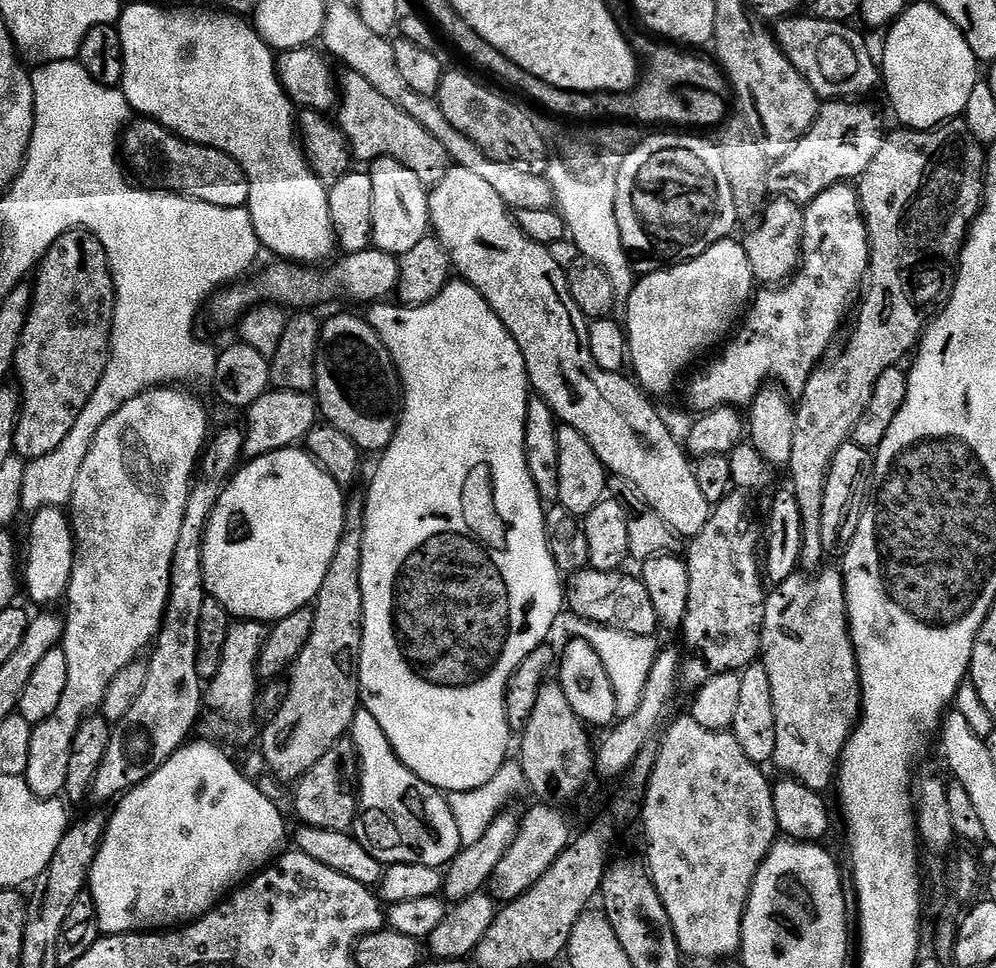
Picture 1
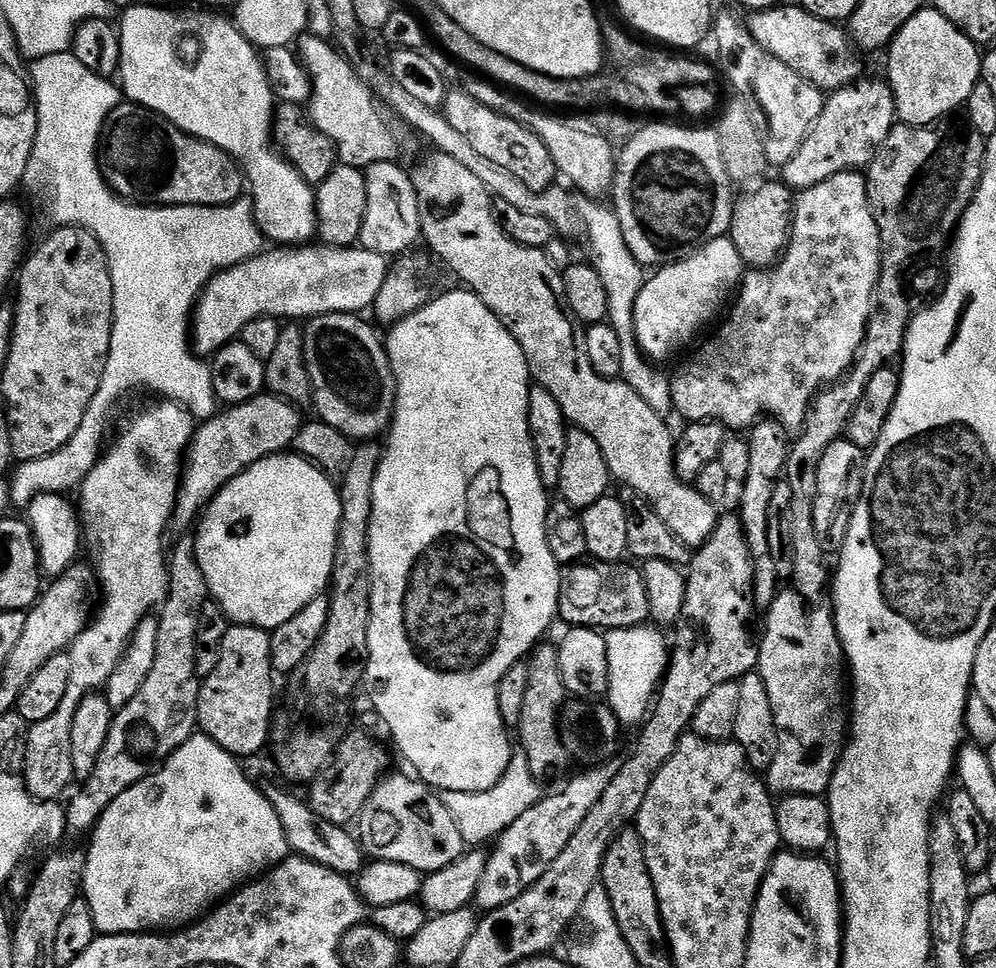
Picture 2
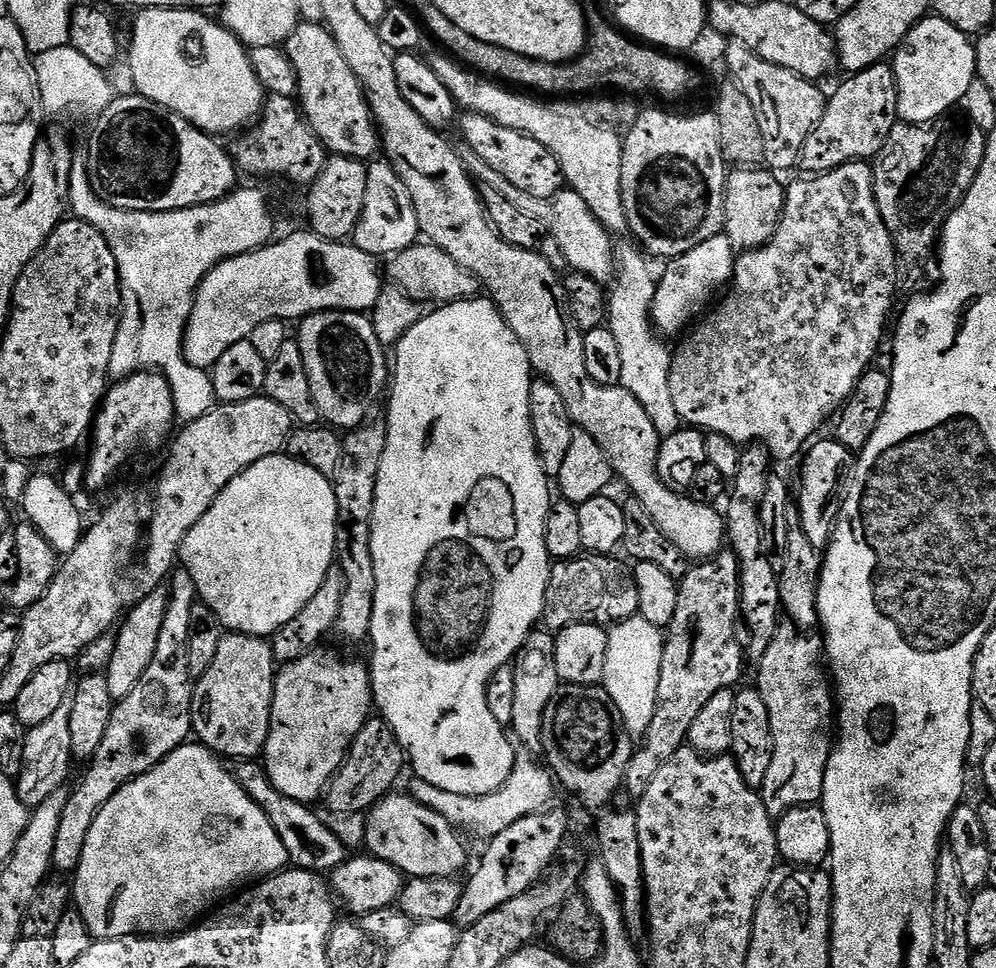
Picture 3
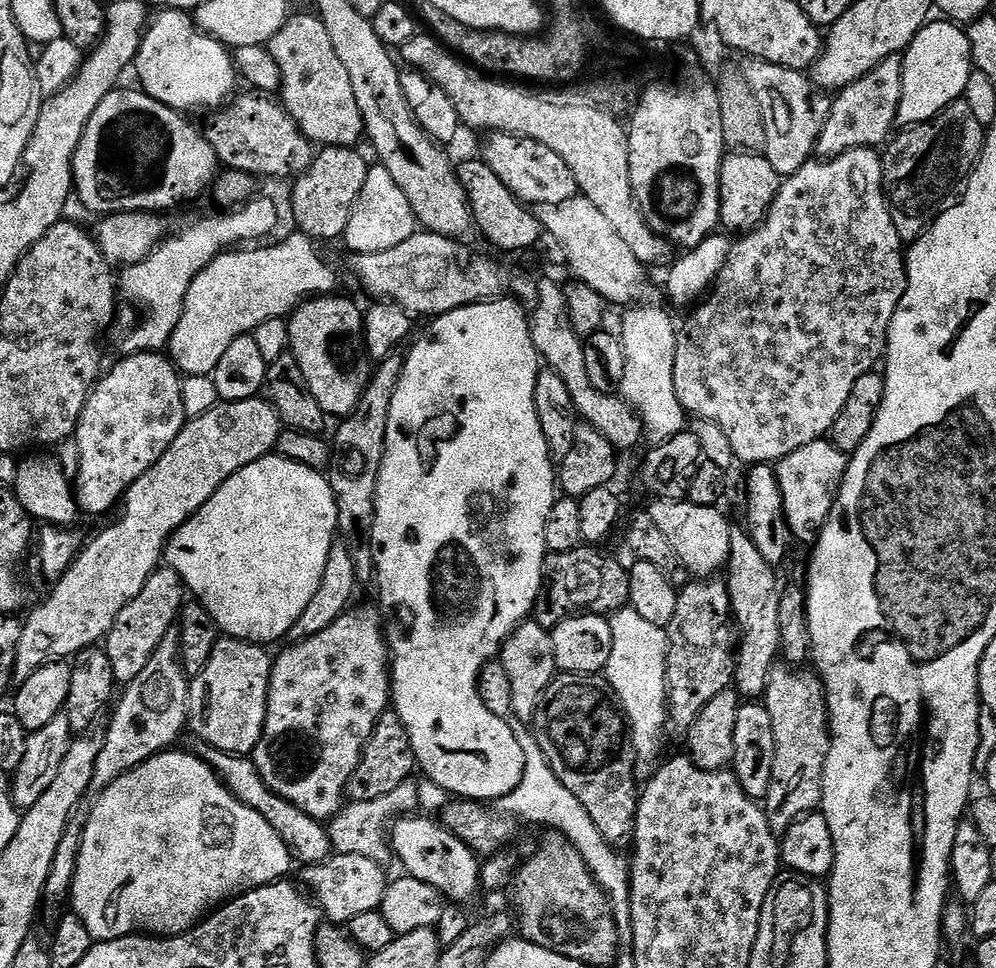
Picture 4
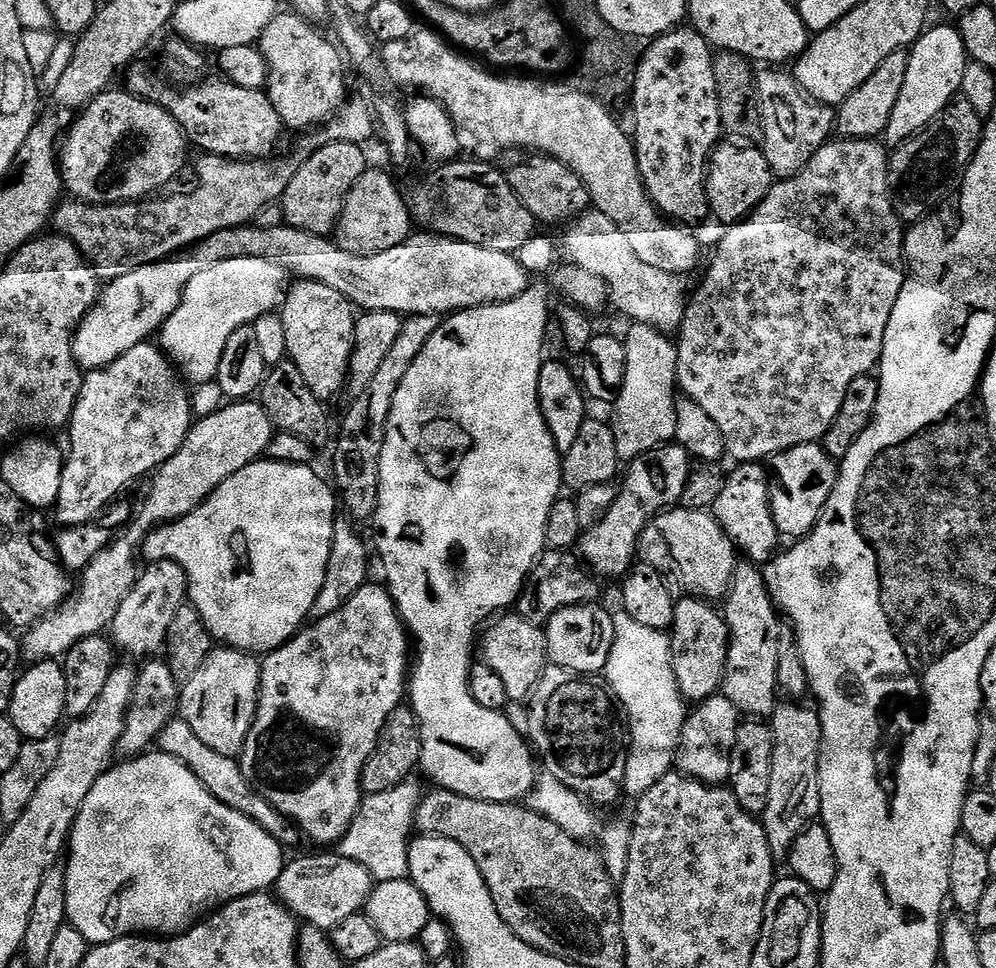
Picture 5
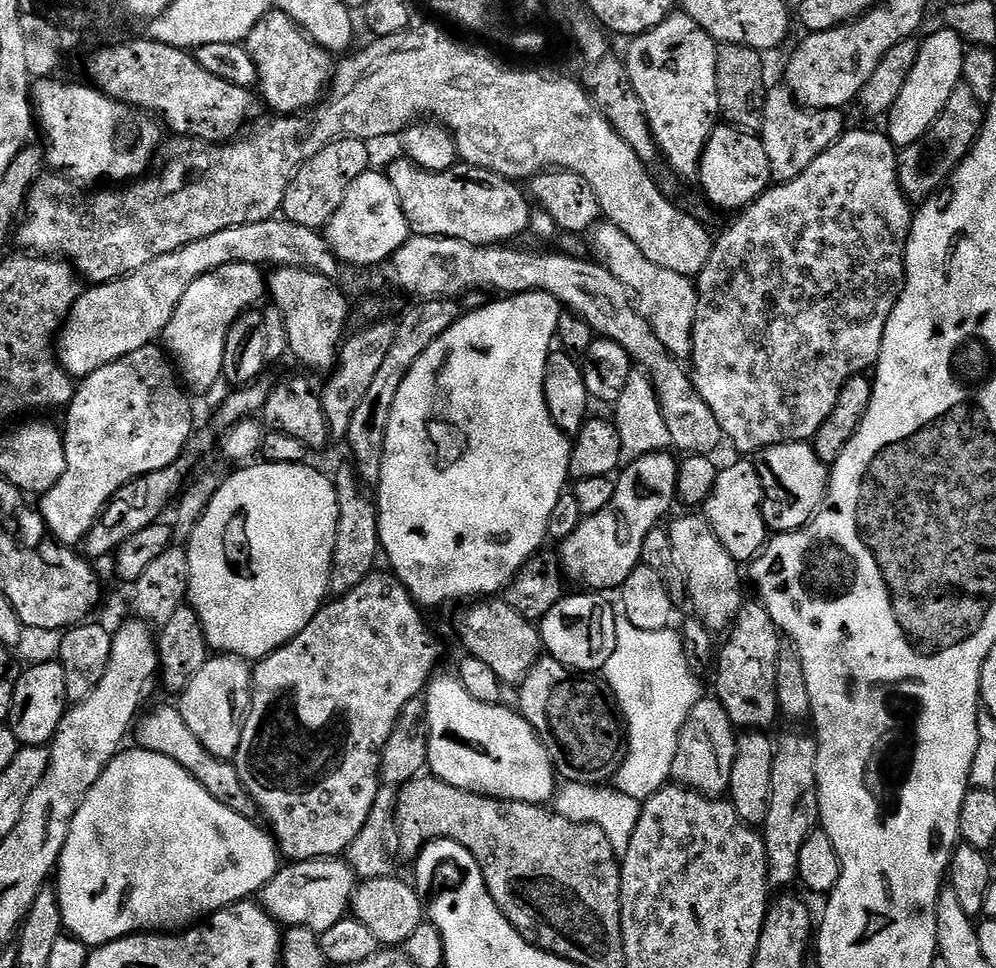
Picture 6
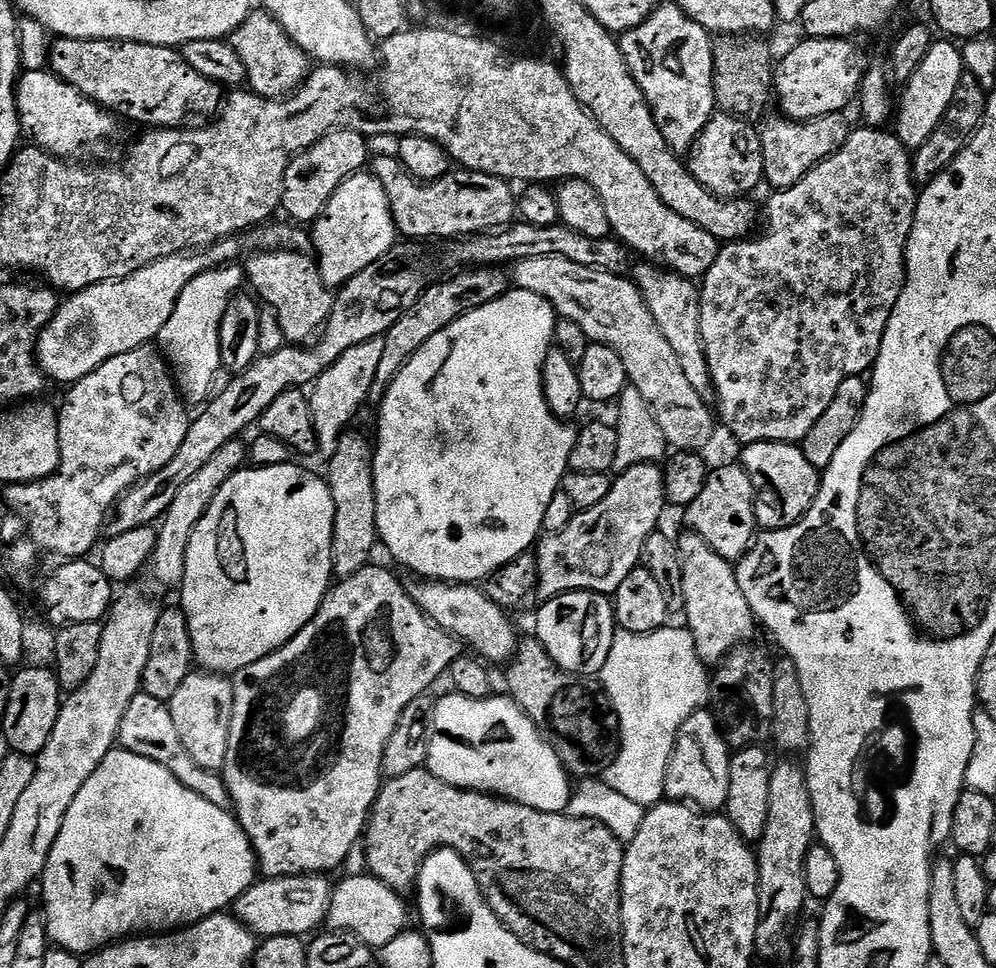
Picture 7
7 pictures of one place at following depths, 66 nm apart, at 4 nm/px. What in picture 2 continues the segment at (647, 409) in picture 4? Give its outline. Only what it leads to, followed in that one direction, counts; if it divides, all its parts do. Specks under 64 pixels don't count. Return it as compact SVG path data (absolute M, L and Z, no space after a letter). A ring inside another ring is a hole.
M588 202L578 212L578 220L588 231L588 244L592 247L593 256L590 263L602 278L609 298L607 323L612 325L622 347L622 370L620 378L659 416L669 417L673 413L671 379L658 372L657 368L640 350L636 336L636 310L640 303L640 291L644 289L646 272L642 265L630 254L626 238L622 238L622 226L616 217L615 207L604 202Z

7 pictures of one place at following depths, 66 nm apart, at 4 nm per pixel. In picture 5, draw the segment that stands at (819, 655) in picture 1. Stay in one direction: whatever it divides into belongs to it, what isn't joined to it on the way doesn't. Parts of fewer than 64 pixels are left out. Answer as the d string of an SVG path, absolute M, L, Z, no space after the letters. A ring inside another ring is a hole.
M800 702L784 703L770 717L774 758L770 766L770 802L762 813L766 842L770 842L770 854L777 862L787 861L794 838L820 814L820 714L815 707L803 708Z

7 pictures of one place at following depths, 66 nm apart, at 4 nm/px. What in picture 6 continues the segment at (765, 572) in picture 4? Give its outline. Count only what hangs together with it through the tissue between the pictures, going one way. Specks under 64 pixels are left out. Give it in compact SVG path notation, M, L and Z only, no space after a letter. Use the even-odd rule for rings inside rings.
M744 602L740 605L740 612L730 625L730 635L724 644L724 649L719 649L715 657L716 664L716 692L715 699L722 702L726 714L730 714L730 722L736 730L768 730L775 720L778 720L780 707L778 706L778 694L774 682L774 670L778 666L778 650L782 643L781 633L775 622L770 618L764 605L759 602Z

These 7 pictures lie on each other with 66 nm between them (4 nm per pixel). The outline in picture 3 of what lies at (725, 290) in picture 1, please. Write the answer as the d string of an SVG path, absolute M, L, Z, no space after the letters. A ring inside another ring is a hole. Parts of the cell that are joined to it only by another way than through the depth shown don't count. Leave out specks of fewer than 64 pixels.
M721 234L706 238L702 246L694 246L694 250L685 256L675 257L656 285L656 297L652 303L652 323L655 327L665 337L672 336L675 332L683 333L709 307L708 299L731 281L737 255L737 249L733 248L730 238Z

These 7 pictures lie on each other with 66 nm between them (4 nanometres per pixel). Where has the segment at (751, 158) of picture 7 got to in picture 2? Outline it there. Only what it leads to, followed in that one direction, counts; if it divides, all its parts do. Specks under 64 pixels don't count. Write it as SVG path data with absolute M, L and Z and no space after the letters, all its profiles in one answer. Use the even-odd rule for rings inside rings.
M783 182L763 184L756 186L761 188L753 187L748 190L753 192L748 192L745 196L737 195L732 206L730 238L745 265L752 270L771 268L780 263L792 230L793 189Z

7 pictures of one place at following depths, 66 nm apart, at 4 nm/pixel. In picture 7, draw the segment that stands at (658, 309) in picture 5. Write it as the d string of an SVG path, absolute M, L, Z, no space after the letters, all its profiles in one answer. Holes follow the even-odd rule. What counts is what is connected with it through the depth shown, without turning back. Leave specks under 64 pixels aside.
M640 262L634 275L634 283L639 288L650 314L654 314L654 322L658 322L658 330L662 330L666 342L678 357L686 379L690 386L698 390L703 400L715 401L716 390L712 386L712 375L706 362L704 343L700 337L700 289L689 277L680 276L663 266L652 262Z

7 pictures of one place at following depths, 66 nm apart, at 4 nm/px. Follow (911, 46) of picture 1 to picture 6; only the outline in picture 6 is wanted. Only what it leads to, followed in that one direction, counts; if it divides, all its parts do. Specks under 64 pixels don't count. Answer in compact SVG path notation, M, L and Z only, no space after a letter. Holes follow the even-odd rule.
M944 26L941 32L932 32L920 40L918 62L914 62L914 70L910 70L910 78L906 78L906 86L902 86L902 94L898 94L898 102L888 111L886 117L886 135L898 150L909 148L911 144L919 144L920 139L934 126L934 122L942 114L946 102L950 102L950 94L964 79L962 62L966 45L956 32Z

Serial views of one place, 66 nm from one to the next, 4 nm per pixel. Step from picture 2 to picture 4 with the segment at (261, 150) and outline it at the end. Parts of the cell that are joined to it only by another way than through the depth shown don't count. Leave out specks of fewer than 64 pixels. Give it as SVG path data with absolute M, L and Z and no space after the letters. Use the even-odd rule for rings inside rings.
M164 10L159 15L149 23L136 55L134 73L140 79L139 87L150 98L177 110L216 110L227 105L238 85L233 53L222 41L201 32L187 11Z

